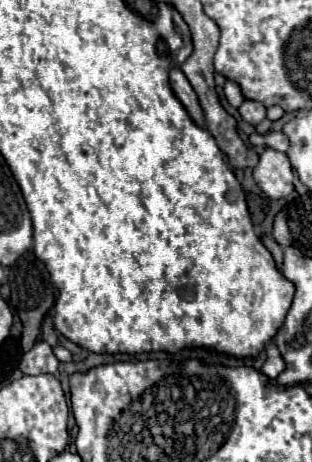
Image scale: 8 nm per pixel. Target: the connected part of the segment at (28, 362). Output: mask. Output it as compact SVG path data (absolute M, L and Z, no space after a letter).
M36 341L34 347L25 353L20 361L20 371L24 375L40 375L40 373L56 373L58 359L52 347L46 341Z

